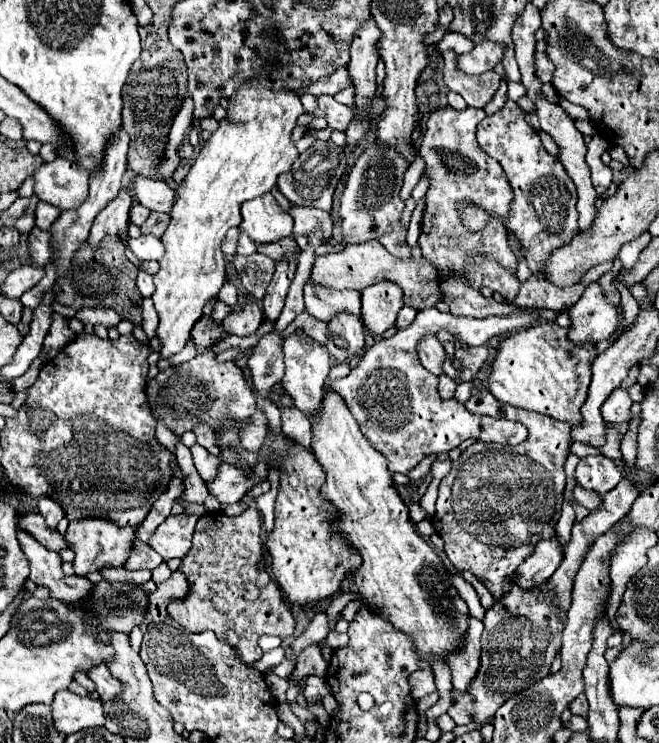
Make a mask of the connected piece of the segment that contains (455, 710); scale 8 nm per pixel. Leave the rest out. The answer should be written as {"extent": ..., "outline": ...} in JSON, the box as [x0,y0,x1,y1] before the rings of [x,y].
{"extent":[447,480,639,724],"outline":[[[621,480],[617,488],[609,490],[603,496],[603,502],[599,508],[589,512],[581,522],[573,524],[571,540],[565,544],[565,560],[557,568],[555,576],[547,580],[547,584],[541,584],[539,588],[529,588],[527,592],[519,588],[515,576],[511,576],[511,590],[489,610],[485,610],[485,630],[481,636],[481,664],[477,670],[477,676],[471,680],[467,692],[453,690],[453,704],[447,710],[447,714],[455,720],[455,724],[471,724],[471,722],[485,722],[487,718],[495,716],[497,708],[515,696],[517,692],[531,688],[535,682],[543,680],[549,674],[553,658],[561,650],[561,632],[567,620],[567,610],[571,606],[571,594],[573,594],[573,580],[597,540],[603,532],[607,532],[617,520],[621,520],[639,492],[629,480]]]}

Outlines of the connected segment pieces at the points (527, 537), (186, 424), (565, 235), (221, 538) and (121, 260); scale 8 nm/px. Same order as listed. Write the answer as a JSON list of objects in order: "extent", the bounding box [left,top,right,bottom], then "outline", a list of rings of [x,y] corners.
[{"extent":[431,392,571,598],"outline":[[[479,392],[473,402],[477,408],[507,408],[507,414],[521,416],[523,420],[535,420],[525,424],[529,430],[529,438],[519,446],[501,446],[475,442],[471,444],[457,462],[453,462],[451,472],[439,484],[437,512],[431,518],[437,534],[445,542],[445,554],[453,562],[457,570],[469,570],[483,580],[493,598],[501,598],[509,590],[509,576],[517,570],[517,566],[535,550],[537,542],[543,538],[555,536],[555,526],[561,516],[561,502],[565,490],[565,472],[563,464],[569,456],[571,448],[571,426],[549,416],[541,416],[537,412],[525,412],[519,408],[509,408],[509,404],[501,404],[493,394]]]},{"extent":[147,314,255,436],"outline":[[[211,314],[201,316],[191,332],[197,356],[185,364],[161,370],[157,378],[149,380],[147,400],[151,414],[157,420],[163,420],[173,434],[181,436],[183,432],[193,430],[199,422],[205,422],[215,430],[223,430],[235,420],[245,420],[255,412],[255,392],[243,378],[241,368],[233,360],[217,362],[217,352],[213,348],[227,336],[229,332],[225,326],[217,324]]]},{"extent":[477,100,577,280],"outline":[[[507,100],[499,112],[481,120],[477,126],[477,142],[483,152],[493,156],[505,170],[513,188],[507,228],[521,240],[529,270],[547,280],[545,262],[577,234],[577,192],[573,180],[567,176],[561,162],[543,148],[539,134],[525,122],[525,112],[513,100]]]},{"extent":[169,508,295,664],"outline":[[[247,508],[239,516],[225,516],[223,512],[209,512],[199,518],[193,534],[193,546],[181,562],[181,568],[191,584],[191,594],[185,600],[177,600],[169,604],[169,616],[181,624],[181,628],[189,632],[205,632],[213,630],[219,640],[237,648],[237,654],[245,664],[259,660],[263,651],[257,645],[257,638],[263,634],[273,636],[291,636],[295,630],[295,620],[277,582],[269,576],[269,572],[259,570],[261,562],[261,514],[257,508]]]},{"extent":[53,236,143,326],"outline":[[[105,236],[99,246],[91,246],[89,242],[81,244],[81,248],[73,256],[71,268],[53,286],[55,300],[75,310],[113,308],[121,316],[121,320],[129,320],[135,326],[139,326],[143,322],[143,312],[141,312],[143,296],[135,286],[135,278],[137,278],[137,266],[127,260],[125,244],[121,242],[121,238]]]}]

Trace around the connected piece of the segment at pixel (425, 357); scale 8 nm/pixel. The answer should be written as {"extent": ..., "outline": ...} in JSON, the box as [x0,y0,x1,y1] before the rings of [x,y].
{"extent":[419,336,447,376],"outline":[[[427,336],[423,342],[419,342],[419,358],[425,370],[429,370],[433,376],[441,376],[443,372],[443,362],[447,360],[445,348],[439,344],[435,336]]]}

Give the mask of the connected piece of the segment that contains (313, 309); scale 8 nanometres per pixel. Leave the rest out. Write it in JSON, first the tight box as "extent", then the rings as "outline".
{"extent":[305,284,361,322],"outline":[[[305,284],[305,310],[323,322],[331,322],[339,314],[361,318],[361,296],[355,290],[333,292]]]}

